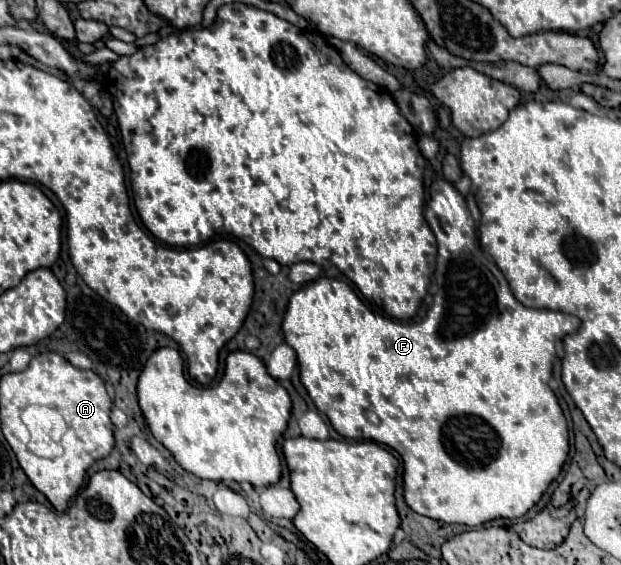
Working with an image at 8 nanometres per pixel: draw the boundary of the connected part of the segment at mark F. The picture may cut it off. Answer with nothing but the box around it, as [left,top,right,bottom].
[282,240,580,526]

